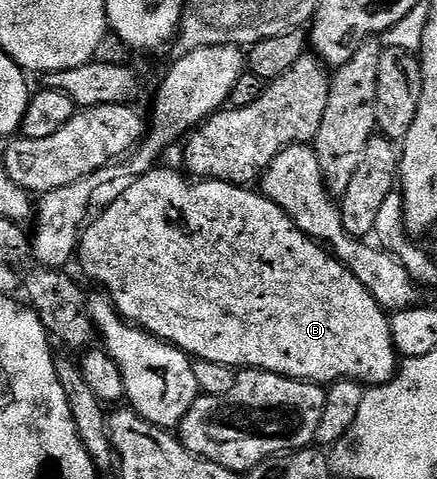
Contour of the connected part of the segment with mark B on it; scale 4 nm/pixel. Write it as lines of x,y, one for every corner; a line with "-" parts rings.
159,170
146,171
132,182
135,183
132,187
127,187
124,191
122,188
115,198
106,204
105,209
100,210
103,212
100,213
99,220
95,224
92,222
79,240
77,259
83,262
84,273
89,278
103,283
102,290
110,295
115,310
124,319
134,323
136,327
142,327
163,342
180,347
196,360
223,363
232,369
272,371
278,375
288,375
291,379
305,379
309,383
320,385
332,385
339,380
354,380
362,385
378,385
387,383
395,377
397,352
393,345
388,312
379,306
378,301
367,292
365,285
361,285
359,278
349,268
344,267
334,254
324,250
310,235
299,231
295,222
278,205
250,186
216,179
194,179
182,170

